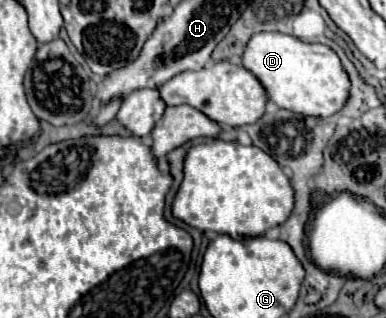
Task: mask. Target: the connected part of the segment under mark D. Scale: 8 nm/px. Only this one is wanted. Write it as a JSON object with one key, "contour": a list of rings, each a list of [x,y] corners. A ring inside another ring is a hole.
{"contour":[[[256,33],[244,47],[242,67],[262,83],[268,101],[276,103],[280,109],[300,115],[330,117],[338,113],[348,99],[348,77],[338,55],[326,45],[304,43],[284,33]]]}

